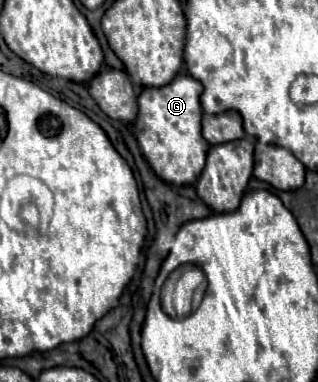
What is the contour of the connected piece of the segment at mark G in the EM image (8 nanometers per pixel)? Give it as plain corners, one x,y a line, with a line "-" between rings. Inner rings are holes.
176,75
172,83
164,87
148,87
138,97
138,119
134,123
140,149
154,169
156,177
172,185
192,185
200,177
210,149
202,137
202,85
190,75

